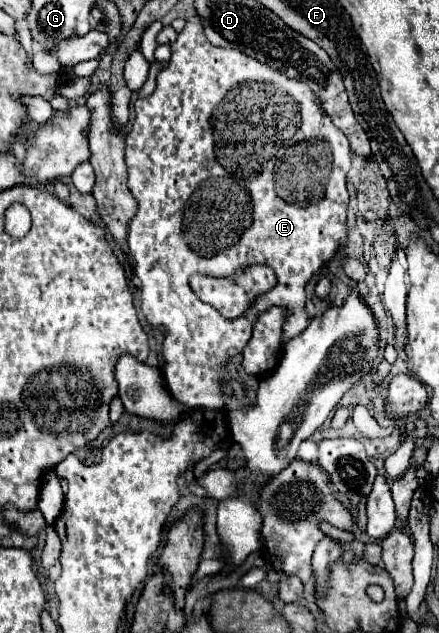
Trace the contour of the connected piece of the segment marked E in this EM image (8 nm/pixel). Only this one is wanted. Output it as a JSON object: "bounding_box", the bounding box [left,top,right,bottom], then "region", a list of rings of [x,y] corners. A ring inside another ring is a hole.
{"bounding_box":[125,21,350,409],"region":[[[188,21],[170,47],[170,63],[158,73],[154,93],[144,99],[136,99],[136,117],[125,137],[128,187],[138,201],[138,211],[128,223],[126,241],[130,257],[134,259],[136,275],[142,279],[142,313],[150,325],[166,327],[168,331],[162,345],[166,387],[176,401],[190,409],[220,409],[224,407],[220,385],[224,361],[240,353],[248,343],[254,311],[264,311],[274,305],[288,307],[290,315],[284,325],[284,341],[306,329],[308,315],[304,311],[304,287],[310,277],[334,257],[346,237],[346,173],[350,165],[334,163],[330,149],[318,147],[322,141],[320,127],[324,109],[318,95],[302,81],[288,79],[238,49],[212,45],[204,37],[200,23]],[[244,113],[264,113],[268,119],[244,135]],[[268,121],[282,121],[282,133],[280,129],[268,127]],[[244,173],[252,173],[245,185]],[[250,265],[272,267],[278,283],[268,293],[256,297],[252,307],[232,321],[222,317],[222,313],[212,305],[202,303],[188,283],[194,273],[228,279],[238,269],[246,269]]]}

